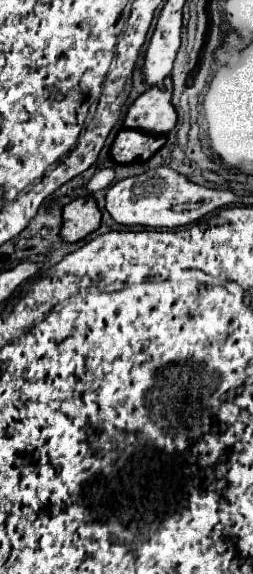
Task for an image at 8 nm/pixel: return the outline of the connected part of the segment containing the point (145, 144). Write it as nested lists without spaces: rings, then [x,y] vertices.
[[[122,129],[110,149],[110,155],[116,163],[148,161],[164,143],[164,135],[146,133],[140,129]]]

